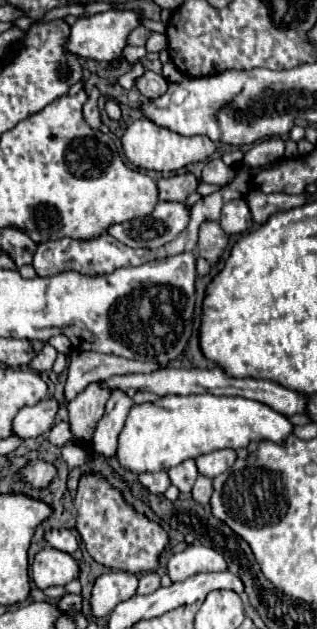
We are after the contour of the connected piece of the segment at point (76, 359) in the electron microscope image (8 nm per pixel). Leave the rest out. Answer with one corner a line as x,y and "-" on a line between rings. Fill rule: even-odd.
71,352
69,354
69,378
65,386
65,400
73,400
79,392
83,392
89,384
107,380
115,374
133,374
133,372
155,372
161,368
159,364
125,360
113,354
97,354
97,352

